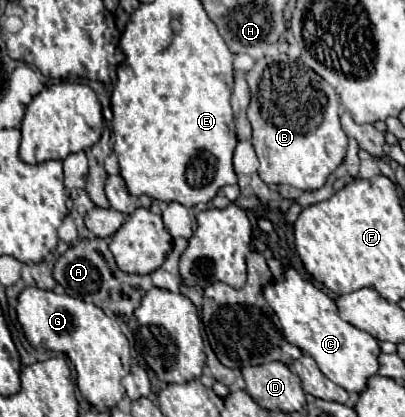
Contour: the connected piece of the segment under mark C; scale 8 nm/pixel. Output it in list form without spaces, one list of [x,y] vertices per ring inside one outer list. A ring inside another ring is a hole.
[[[287,265],[281,281],[273,279],[263,287],[263,297],[279,317],[285,339],[291,345],[299,347],[303,353],[311,355],[327,379],[349,393],[361,393],[365,389],[367,379],[379,369],[377,339],[367,331],[361,331],[343,321],[331,297],[327,297],[311,281],[303,279],[291,265]]]

